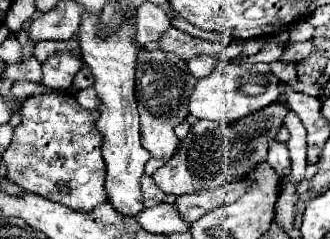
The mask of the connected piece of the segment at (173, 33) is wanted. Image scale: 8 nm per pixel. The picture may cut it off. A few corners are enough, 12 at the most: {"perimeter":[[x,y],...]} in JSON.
{"perimeter":[[170,27],[159,39],[165,54],[186,62],[215,56],[221,43],[194,38]]}

